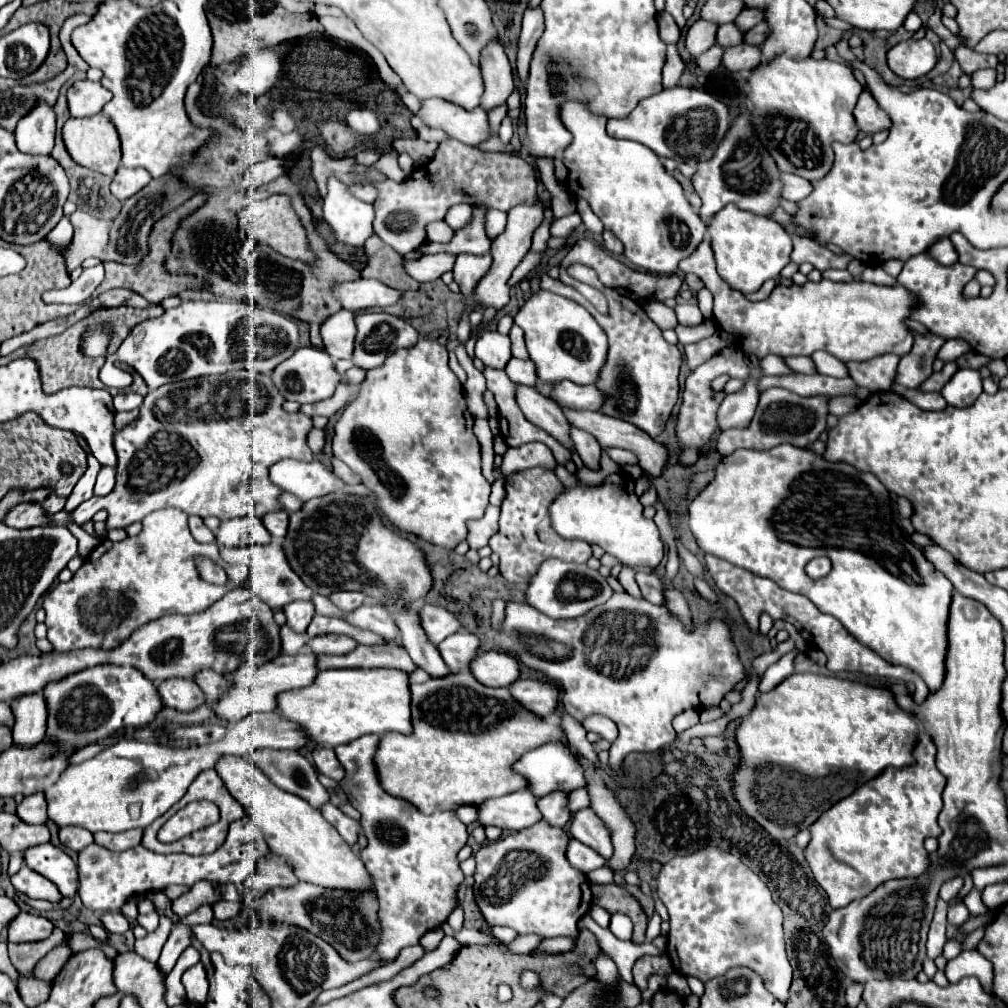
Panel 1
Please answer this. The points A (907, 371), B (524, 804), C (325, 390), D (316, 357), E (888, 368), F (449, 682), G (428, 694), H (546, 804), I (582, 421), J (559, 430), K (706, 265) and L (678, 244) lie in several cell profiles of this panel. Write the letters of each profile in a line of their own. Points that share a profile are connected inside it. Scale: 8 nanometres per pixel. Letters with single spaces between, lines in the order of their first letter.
A
B
C D
E
F G
H
I
J
K
L

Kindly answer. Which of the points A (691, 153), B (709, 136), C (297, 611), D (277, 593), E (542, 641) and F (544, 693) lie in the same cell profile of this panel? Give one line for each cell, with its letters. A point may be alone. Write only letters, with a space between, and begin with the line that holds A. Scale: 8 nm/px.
A B
C
D
E
F

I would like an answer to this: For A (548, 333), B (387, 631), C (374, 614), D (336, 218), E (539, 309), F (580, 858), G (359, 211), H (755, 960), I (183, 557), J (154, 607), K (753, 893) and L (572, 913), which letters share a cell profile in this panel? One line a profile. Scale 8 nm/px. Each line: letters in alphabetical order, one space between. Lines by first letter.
A E
B C
D G
F
H K
I J
L

